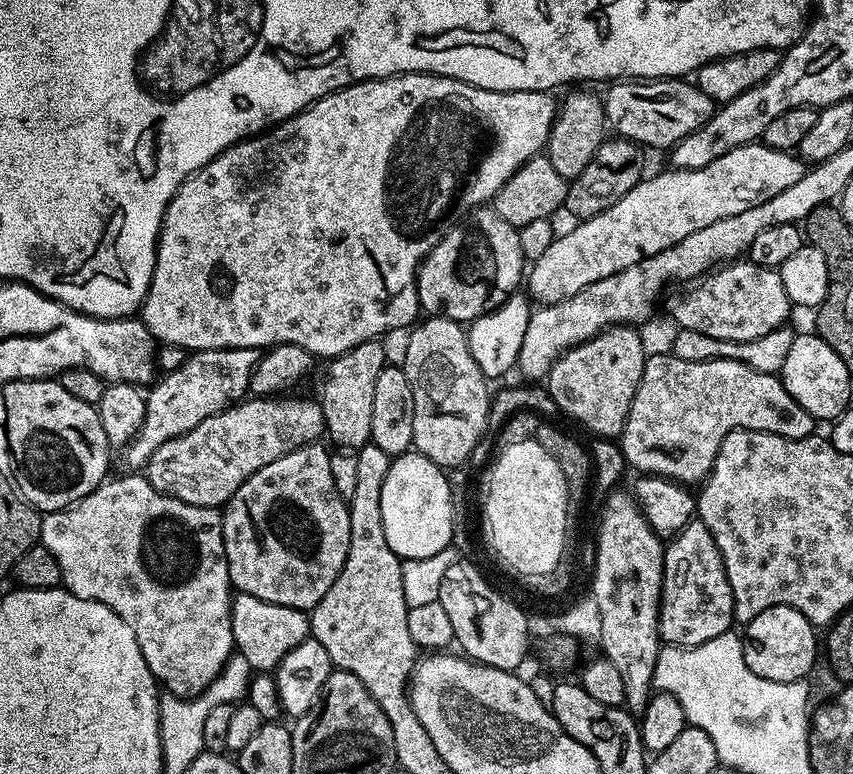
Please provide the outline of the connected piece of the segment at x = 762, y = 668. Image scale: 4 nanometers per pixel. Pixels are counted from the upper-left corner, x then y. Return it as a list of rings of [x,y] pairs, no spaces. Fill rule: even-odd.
[[[779,604],[762,610],[749,624],[743,625],[742,639],[746,666],[770,682],[794,682],[807,677],[818,659],[817,629],[800,613],[799,608]]]

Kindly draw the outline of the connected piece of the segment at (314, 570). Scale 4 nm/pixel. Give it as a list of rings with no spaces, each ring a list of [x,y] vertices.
[[[320,442],[306,444],[293,450],[293,452],[283,454],[280,458],[275,458],[274,462],[262,466],[260,470],[246,478],[228,502],[224,504],[222,508],[222,538],[225,539],[225,558],[229,564],[231,587],[236,592],[245,592],[254,598],[274,602],[278,606],[311,610],[324,597],[326,590],[330,590],[330,586],[334,586],[334,578],[338,578],[350,550],[350,514],[348,513],[346,501],[340,497],[338,490],[334,486],[334,474],[330,474],[329,449],[324,449],[322,445],[323,443]]]

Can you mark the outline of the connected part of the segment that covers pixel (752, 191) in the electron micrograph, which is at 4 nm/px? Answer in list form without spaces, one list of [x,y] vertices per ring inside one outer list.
[[[753,142],[722,154],[722,158],[714,158],[710,166],[702,166],[698,170],[678,168],[667,171],[641,179],[639,184],[633,186],[622,198],[618,198],[614,206],[610,206],[602,214],[594,214],[594,218],[573,223],[573,228],[565,236],[564,233],[557,235],[556,240],[550,242],[546,254],[542,254],[542,258],[538,258],[527,269],[527,295],[533,301],[540,300],[536,302],[541,305],[562,302],[578,294],[578,290],[586,290],[586,286],[602,278],[610,278],[610,274],[618,274],[618,270],[626,270],[626,266],[634,266],[648,256],[657,256],[662,250],[682,242],[686,234],[694,234],[694,230],[702,230],[702,226],[718,222],[718,218],[742,214],[742,210],[750,210],[750,206],[758,206],[758,202],[774,198],[774,194],[782,194],[786,186],[794,186],[794,182],[804,176],[806,164],[799,155],[792,152],[774,150],[762,142]]]

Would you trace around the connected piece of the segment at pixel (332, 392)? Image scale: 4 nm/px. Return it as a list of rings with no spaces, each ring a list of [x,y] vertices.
[[[379,339],[367,340],[350,350],[346,350],[331,361],[328,373],[324,376],[324,389],[318,401],[324,415],[327,439],[336,443],[340,450],[359,450],[372,439],[370,434],[370,410],[374,403],[374,382],[386,367],[384,348]]]

